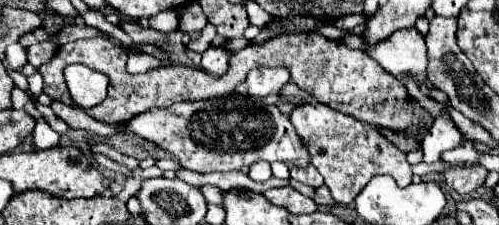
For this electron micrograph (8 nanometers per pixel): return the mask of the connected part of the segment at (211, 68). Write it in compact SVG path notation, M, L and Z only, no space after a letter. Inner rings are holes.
M207 48L201 58L201 66L211 74L223 74L227 70L229 54L223 48Z

